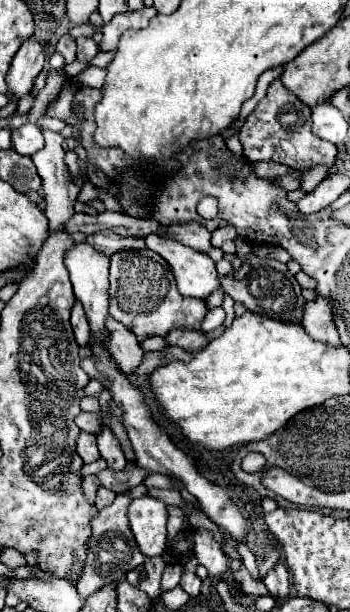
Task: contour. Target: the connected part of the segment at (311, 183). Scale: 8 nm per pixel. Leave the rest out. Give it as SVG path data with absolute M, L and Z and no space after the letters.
M315 166L313 170L309 170L309 172L305 172L305 174L301 176L301 190L307 190L307 192L315 190L315 186L317 186L325 176L327 176L327 166Z

